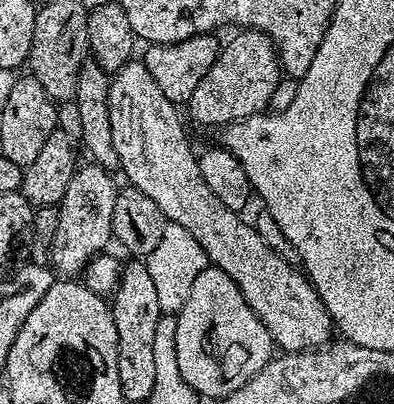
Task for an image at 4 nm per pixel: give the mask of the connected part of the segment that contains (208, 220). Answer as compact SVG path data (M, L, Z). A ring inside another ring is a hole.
M133 59L122 66L111 78L110 87L110 131L114 134L114 151L118 151L120 160L119 172L128 176L127 184L133 189L142 191L142 195L150 195L154 203L163 211L171 224L186 227L194 239L202 247L209 262L215 268L226 271L234 283L242 291L246 303L258 315L258 319L266 327L273 342L285 353L301 353L307 349L319 349L327 345L334 337L334 322L326 311L322 299L318 295L315 284L295 264L291 265L280 253L275 253L264 242L264 237L256 229L251 229L241 214L230 211L210 187L206 187L206 179L202 179L200 162L197 154L192 154L192 145L188 142L188 133L180 122L177 102L166 99L162 95L158 83L154 83L150 71L146 71L143 60Z

